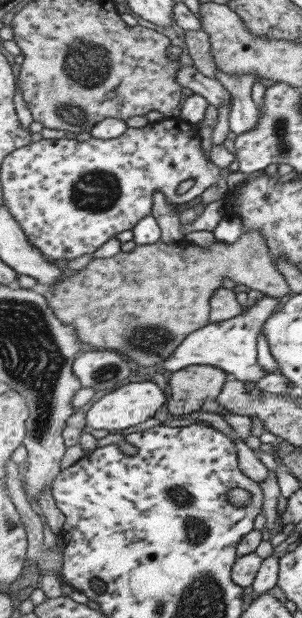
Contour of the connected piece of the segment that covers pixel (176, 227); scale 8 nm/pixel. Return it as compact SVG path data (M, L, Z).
M160 194L152 197L151 217L155 219L160 229L160 241L167 246L180 244L184 236L180 232L179 216L175 212L173 204L167 204L165 198Z

